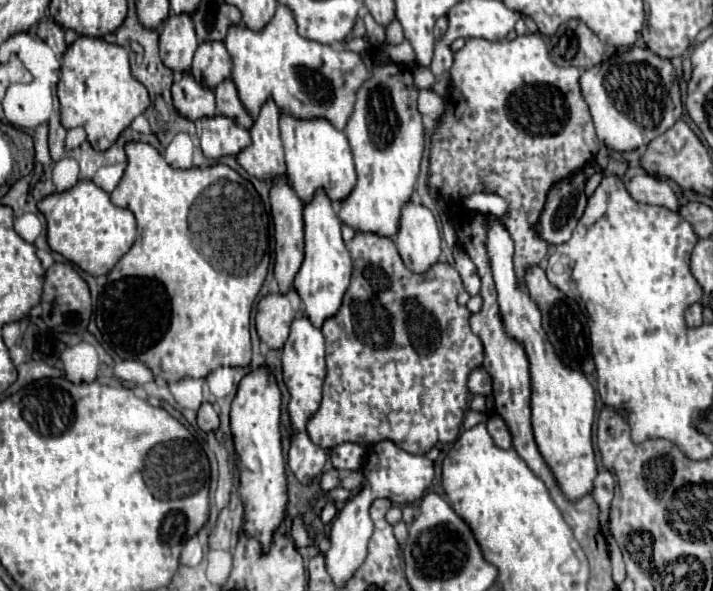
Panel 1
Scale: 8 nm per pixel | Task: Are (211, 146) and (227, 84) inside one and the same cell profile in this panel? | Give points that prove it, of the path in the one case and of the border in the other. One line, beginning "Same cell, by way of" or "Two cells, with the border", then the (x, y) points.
Two cells, with the border (217, 112), (220, 112), (221, 114), (227, 114), (228, 117), (235, 118), (236, 123), (238, 123), (238, 125), (244, 126), (244, 129), (249, 130)

